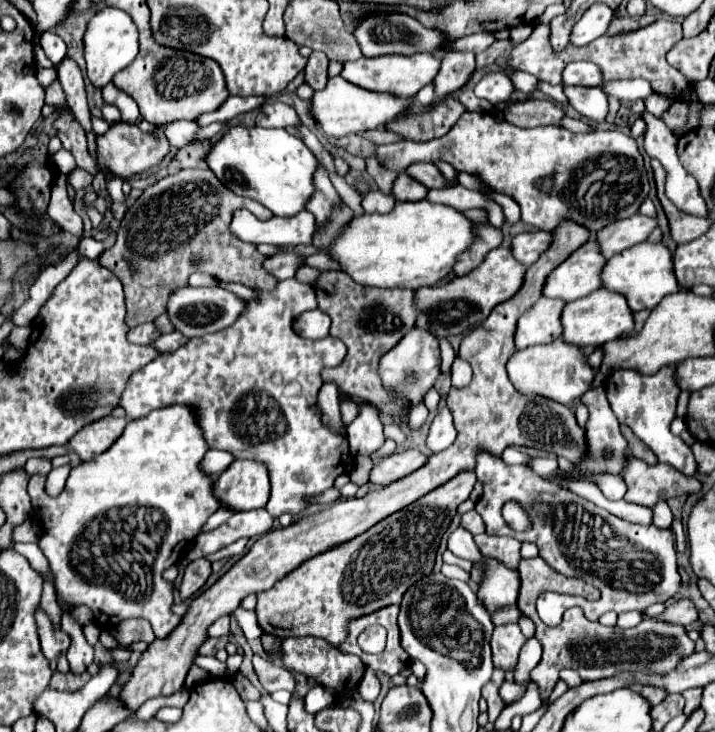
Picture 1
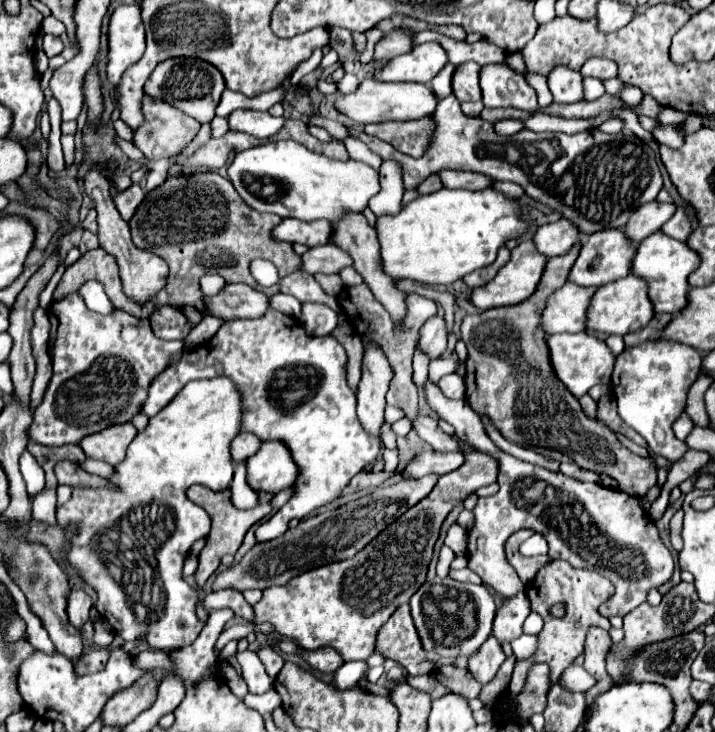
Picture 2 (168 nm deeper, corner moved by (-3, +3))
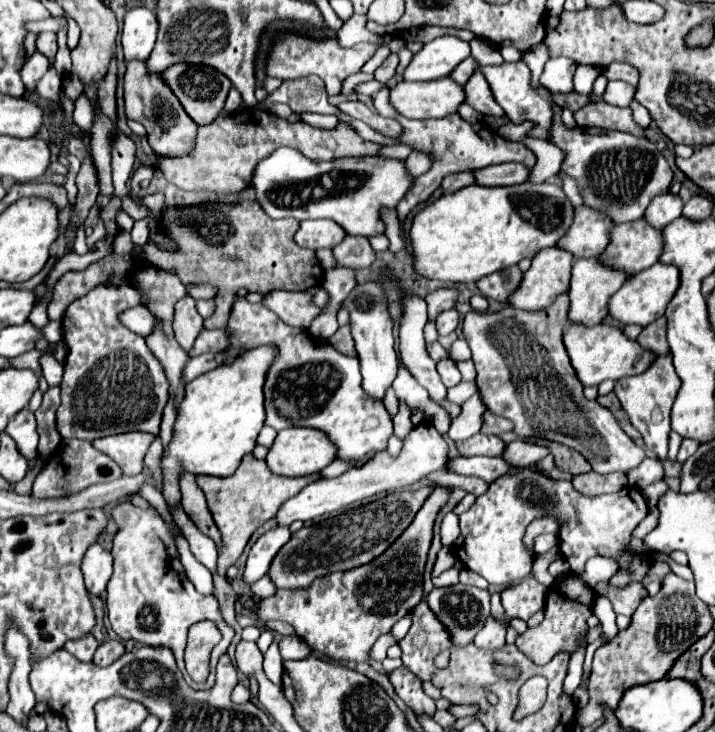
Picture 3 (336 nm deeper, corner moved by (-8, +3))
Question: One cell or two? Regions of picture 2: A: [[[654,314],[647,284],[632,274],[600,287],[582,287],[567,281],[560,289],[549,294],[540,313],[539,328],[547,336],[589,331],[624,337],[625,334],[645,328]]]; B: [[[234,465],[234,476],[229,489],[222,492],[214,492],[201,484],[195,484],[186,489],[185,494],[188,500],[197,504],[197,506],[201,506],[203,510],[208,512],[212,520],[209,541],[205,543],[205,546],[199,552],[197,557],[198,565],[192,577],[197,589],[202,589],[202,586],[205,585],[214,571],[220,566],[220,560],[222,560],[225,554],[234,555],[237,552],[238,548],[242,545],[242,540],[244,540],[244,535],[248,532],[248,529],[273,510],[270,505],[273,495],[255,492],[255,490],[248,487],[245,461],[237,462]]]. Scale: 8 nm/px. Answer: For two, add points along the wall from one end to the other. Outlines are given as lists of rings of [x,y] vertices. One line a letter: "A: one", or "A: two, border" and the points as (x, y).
A: two, border (597, 287), (588, 300), (587, 308), (584, 311), (585, 330)
B: two, border (229, 489), (230, 501), (242, 509), (252, 508), (258, 503), (256, 492)

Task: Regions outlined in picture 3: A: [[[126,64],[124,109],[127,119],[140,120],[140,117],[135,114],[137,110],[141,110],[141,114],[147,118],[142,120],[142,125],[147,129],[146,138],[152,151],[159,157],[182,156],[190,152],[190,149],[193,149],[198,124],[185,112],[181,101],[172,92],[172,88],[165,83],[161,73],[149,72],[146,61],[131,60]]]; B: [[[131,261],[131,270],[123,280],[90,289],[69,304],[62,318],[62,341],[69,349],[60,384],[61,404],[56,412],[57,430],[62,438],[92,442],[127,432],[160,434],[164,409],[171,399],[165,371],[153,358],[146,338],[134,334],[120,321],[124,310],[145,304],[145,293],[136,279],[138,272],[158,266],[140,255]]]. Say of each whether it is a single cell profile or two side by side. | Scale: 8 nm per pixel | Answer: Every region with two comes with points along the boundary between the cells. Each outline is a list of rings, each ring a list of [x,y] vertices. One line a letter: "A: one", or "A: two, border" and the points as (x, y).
A: one
B: one

